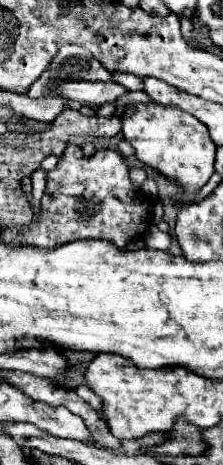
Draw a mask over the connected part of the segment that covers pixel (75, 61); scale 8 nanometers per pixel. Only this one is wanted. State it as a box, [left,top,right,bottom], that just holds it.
[29,44,111,98]

